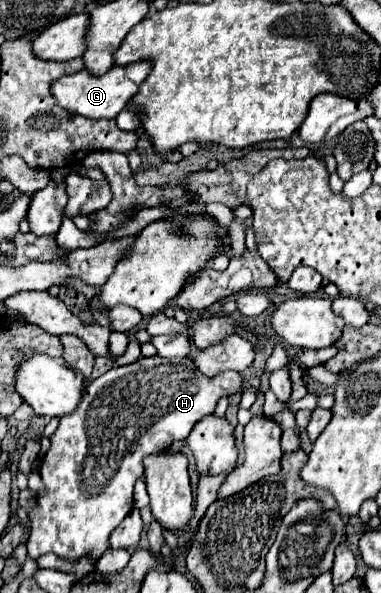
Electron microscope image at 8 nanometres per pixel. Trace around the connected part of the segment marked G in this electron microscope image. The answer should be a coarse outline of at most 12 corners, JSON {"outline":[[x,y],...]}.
{"outline":[[152,61],[82,69],[52,83],[58,105],[114,119],[138,93]]}

